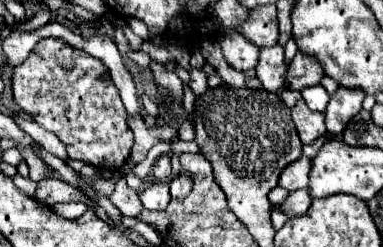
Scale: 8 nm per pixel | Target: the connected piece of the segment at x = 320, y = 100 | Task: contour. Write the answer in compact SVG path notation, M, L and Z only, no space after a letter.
M314 85L314 87L302 91L302 99L306 101L306 105L308 105L312 111L324 111L330 95L326 93L326 89L324 89L322 85Z

